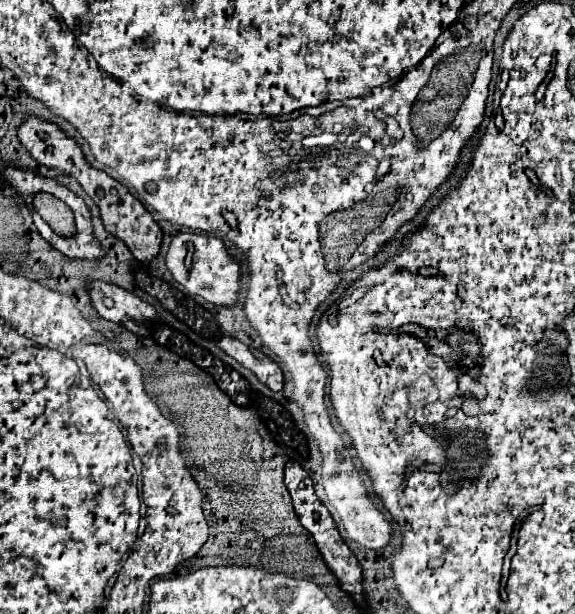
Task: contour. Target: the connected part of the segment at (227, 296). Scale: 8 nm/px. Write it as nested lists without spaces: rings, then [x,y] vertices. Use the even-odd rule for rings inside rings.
[[[182,232],[174,236],[170,244],[170,256],[166,256],[166,266],[174,280],[180,282],[190,294],[198,294],[220,308],[236,306],[240,290],[240,264],[228,254],[220,238],[196,232]]]

